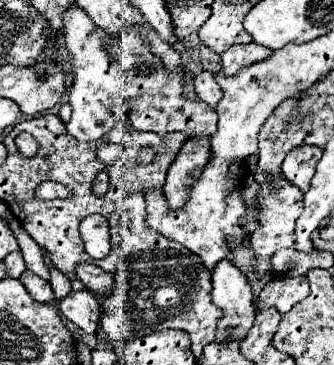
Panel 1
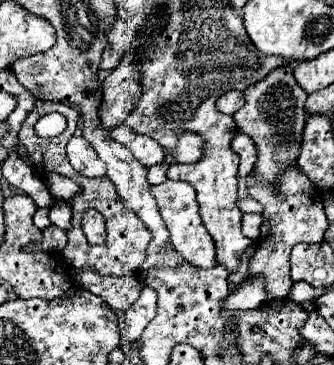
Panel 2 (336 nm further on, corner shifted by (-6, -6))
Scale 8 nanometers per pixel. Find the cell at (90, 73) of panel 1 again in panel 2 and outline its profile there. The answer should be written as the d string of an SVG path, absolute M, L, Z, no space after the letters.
M72 137L68 147L68 161L76 171L80 171L84 177L104 177L106 165L100 163L96 151L84 137Z

